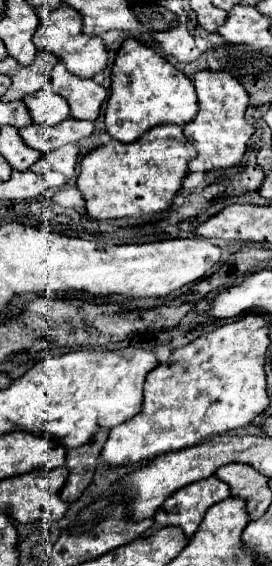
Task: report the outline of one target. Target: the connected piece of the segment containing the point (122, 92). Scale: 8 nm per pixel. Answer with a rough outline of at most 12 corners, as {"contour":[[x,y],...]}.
{"contour":[[126,40],[106,132],[124,144],[194,120],[192,80]]}

